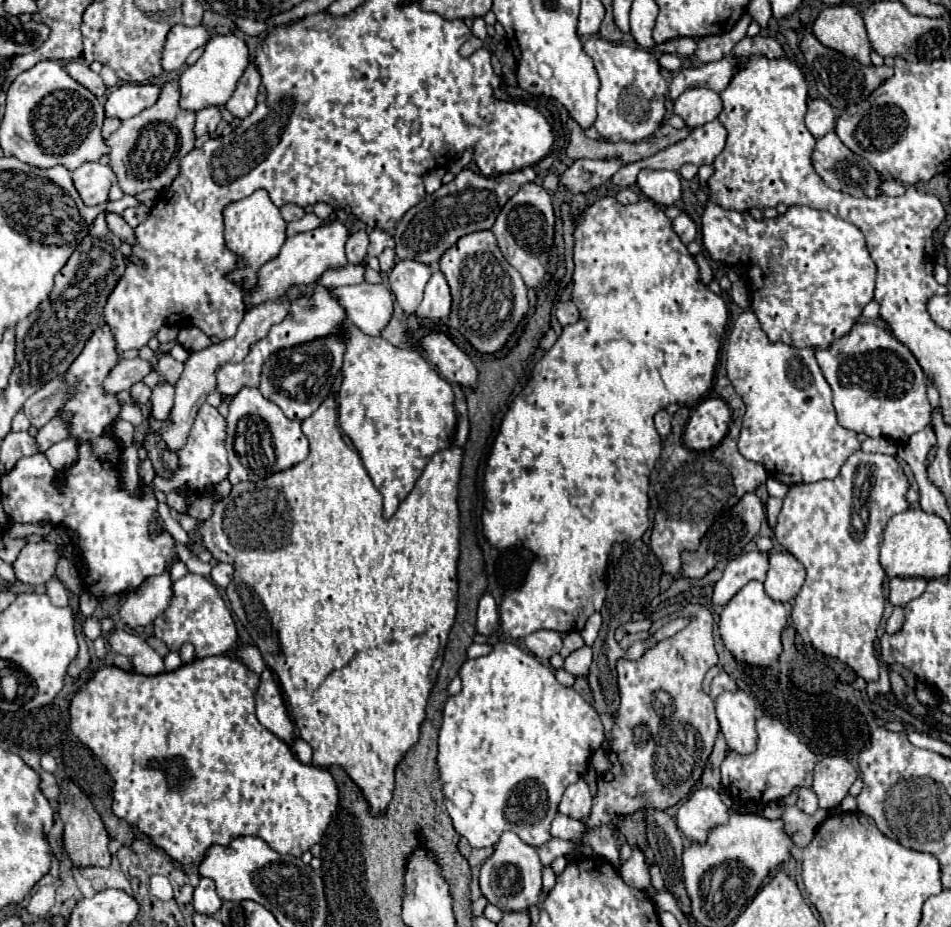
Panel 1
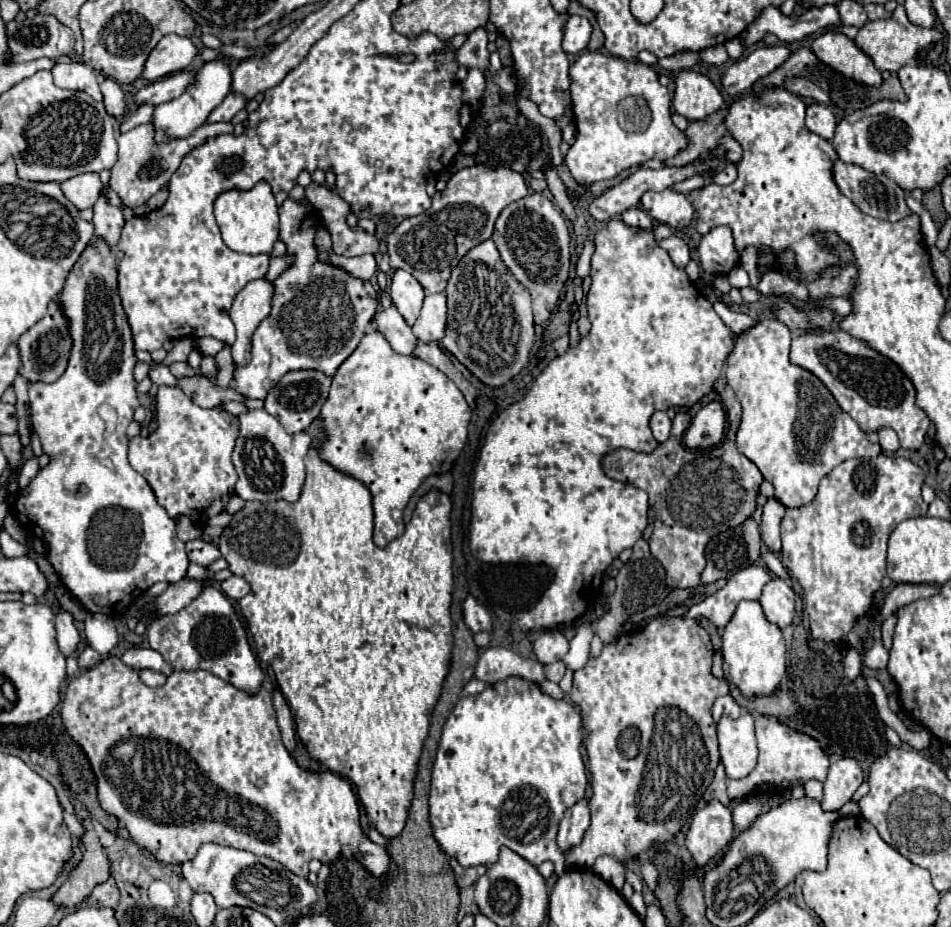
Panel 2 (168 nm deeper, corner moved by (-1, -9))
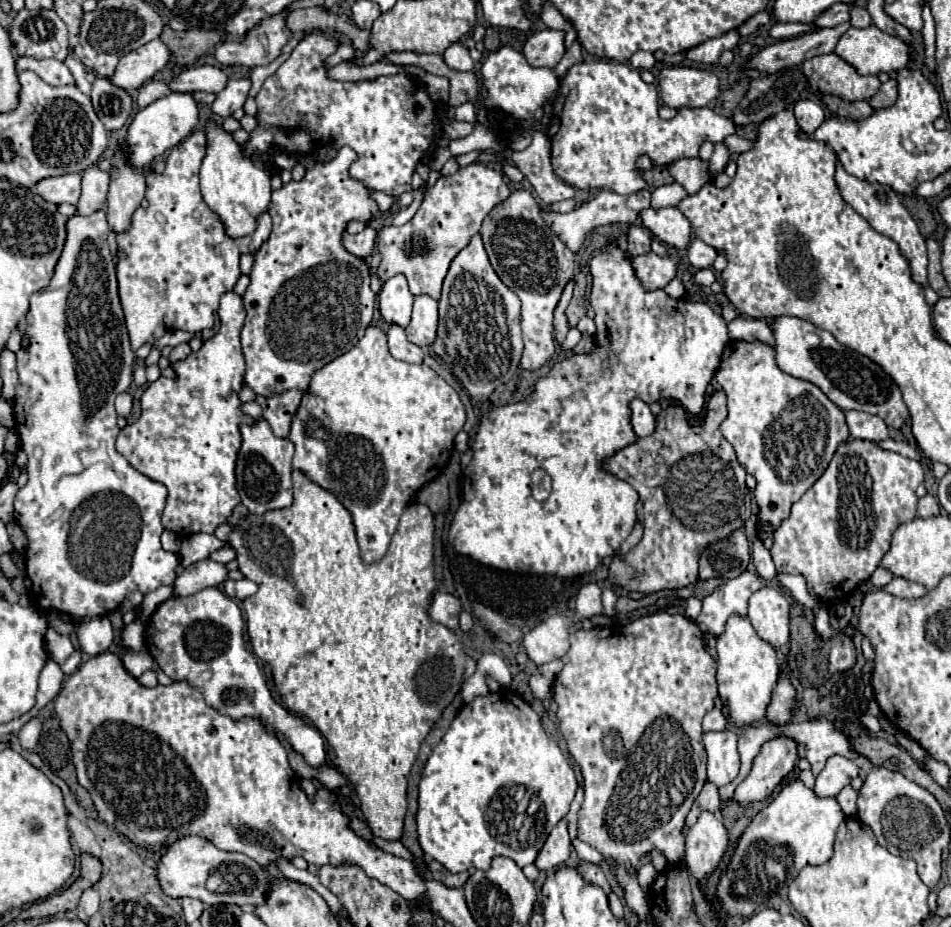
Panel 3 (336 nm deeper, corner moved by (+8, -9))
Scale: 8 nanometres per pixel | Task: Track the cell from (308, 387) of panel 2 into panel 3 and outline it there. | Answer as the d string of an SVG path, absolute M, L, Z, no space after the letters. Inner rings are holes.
M285 390L281 394L273 394L263 402L263 418L271 424L275 436L285 438L291 428L291 420L297 414L301 398L307 392L303 390Z

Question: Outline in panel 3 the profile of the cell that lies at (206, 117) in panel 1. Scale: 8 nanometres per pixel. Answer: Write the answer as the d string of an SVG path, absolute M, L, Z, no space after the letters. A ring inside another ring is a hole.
M241 78L241 80L229 80L227 86L215 96L213 104L211 104L211 112L227 118L231 116L237 108L241 108L247 100L247 92L251 88L249 78Z

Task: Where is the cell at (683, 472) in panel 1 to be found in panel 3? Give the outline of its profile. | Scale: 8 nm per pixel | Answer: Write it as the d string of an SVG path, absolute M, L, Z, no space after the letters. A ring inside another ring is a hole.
M719 390L715 392L709 402L707 402L707 408L705 408L705 414L701 416L701 420L693 420L681 406L667 406L659 416L657 416L657 428L651 436L647 438L639 438L635 444L629 444L627 448L615 452L613 456L609 456L605 462L603 462L603 470L625 480L627 484L631 484L637 492L639 492L639 498L645 506L645 520L643 520L643 528L645 528L645 534L641 538L641 542L625 556L617 556L613 560L613 564L609 566L609 580L613 584L619 584L621 588L625 590L639 590L639 592L645 592L645 594L653 594L653 592L659 592L659 590L667 590L667 588L685 588L689 584L695 584L697 582L697 566L699 566L699 554L713 542L713 540L723 540L725 536L729 536L729 532L735 532L737 528L741 528L745 524L745 520L751 516L751 494L745 486L745 468L739 464L737 456L735 456L735 450L733 446L723 438L723 434L719 432L719 426L721 422L725 420L727 416L727 406L725 406L725 392Z

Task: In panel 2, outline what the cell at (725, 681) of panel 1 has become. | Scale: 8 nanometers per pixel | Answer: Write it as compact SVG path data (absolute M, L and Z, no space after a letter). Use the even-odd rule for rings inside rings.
M720 696L716 702L714 702L714 708L712 708L712 718L714 722L718 722L722 716L730 716L730 718L738 718L740 716L740 706L734 702L732 696Z

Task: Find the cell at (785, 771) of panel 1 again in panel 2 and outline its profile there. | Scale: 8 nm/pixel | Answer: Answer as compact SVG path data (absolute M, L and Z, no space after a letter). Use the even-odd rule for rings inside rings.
M756 716L756 740L758 740L758 764L756 768L740 780L726 780L728 786L728 796L732 800L744 798L746 794L750 794L756 786L760 786L762 782L772 782L774 786L788 786L792 782L806 782L810 778L824 782L826 780L826 772L828 772L828 756L822 750L822 746L818 744L818 740L802 734L802 732L794 732L792 728L788 728L786 724L778 722L776 718L768 718L768 716Z

